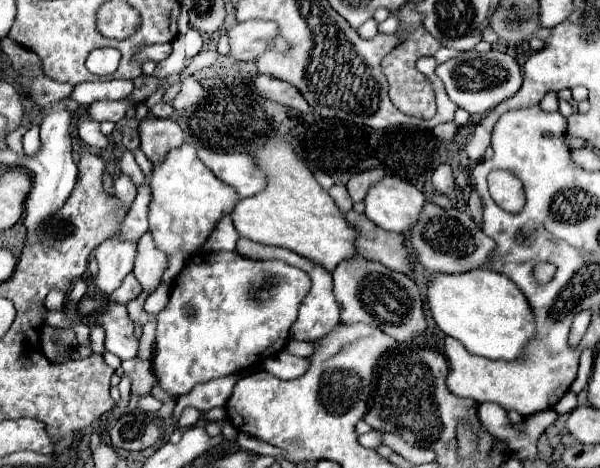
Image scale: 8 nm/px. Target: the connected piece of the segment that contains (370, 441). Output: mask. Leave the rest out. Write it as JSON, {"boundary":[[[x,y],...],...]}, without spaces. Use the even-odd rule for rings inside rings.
{"boundary":[[[370,431],[366,435],[362,435],[362,445],[368,449],[378,449],[382,445],[382,433],[380,431]]]}

